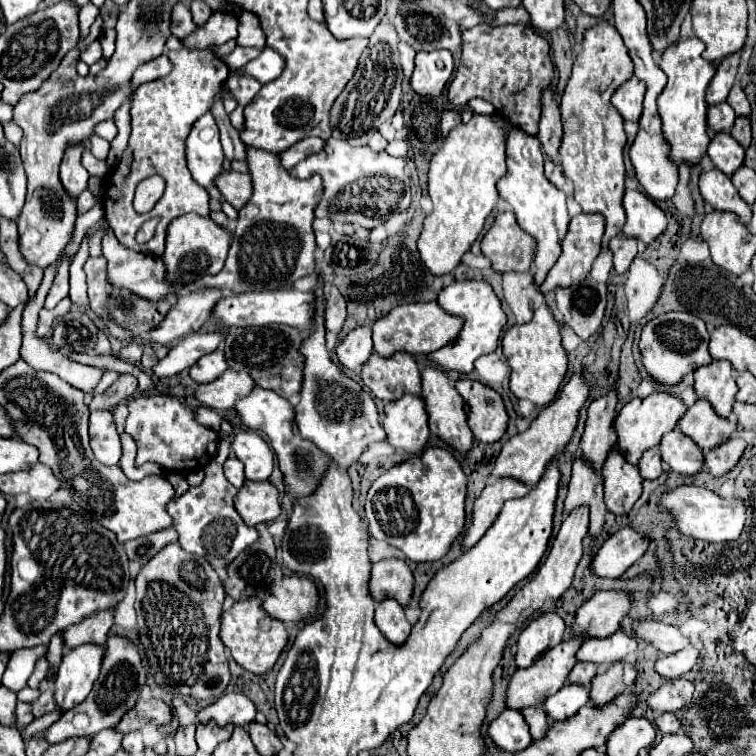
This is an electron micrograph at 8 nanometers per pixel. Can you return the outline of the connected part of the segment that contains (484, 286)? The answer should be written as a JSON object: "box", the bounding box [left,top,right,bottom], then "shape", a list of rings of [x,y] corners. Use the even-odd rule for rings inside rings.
{"box":[429,280,507,374],"shape":[[[463,280],[463,282],[453,282],[449,286],[445,286],[441,292],[439,292],[439,298],[437,298],[439,306],[445,308],[449,314],[455,314],[455,316],[463,316],[465,320],[465,326],[461,330],[461,334],[457,336],[457,340],[449,342],[445,348],[429,354],[429,358],[445,368],[445,370],[457,370],[461,374],[469,374],[473,370],[473,362],[483,356],[483,354],[491,354],[495,352],[497,344],[499,344],[499,336],[501,336],[501,330],[507,322],[507,316],[501,308],[501,302],[499,298],[495,296],[493,288],[485,282],[485,280]]]}

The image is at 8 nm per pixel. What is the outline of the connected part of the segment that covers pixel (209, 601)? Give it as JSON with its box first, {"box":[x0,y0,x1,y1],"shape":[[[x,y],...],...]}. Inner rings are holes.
{"box":[135,542,231,702],"shape":[[[177,542],[167,544],[157,556],[153,556],[153,560],[149,560],[141,568],[135,586],[137,586],[137,600],[135,600],[137,634],[143,644],[145,660],[153,674],[155,684],[173,694],[215,702],[229,686],[231,674],[229,674],[225,646],[221,644],[219,638],[219,616],[221,616],[225,592],[221,588],[221,580],[213,570],[213,566],[205,558],[187,554]]]}

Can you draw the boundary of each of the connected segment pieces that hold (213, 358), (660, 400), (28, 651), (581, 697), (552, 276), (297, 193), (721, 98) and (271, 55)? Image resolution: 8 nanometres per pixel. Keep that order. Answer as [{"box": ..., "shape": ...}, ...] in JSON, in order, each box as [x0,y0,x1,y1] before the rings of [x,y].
[{"box":[191,350,227,384],"shape":[[[215,350],[211,354],[205,354],[197,360],[195,366],[191,366],[191,378],[197,382],[197,384],[205,384],[205,382],[211,382],[215,380],[217,376],[221,376],[223,372],[227,370],[227,364],[225,364],[225,356],[221,350]]]},{"box":[615,392,687,464],"shape":[[[653,392],[647,398],[633,398],[629,404],[625,404],[615,420],[617,442],[619,442],[619,450],[625,454],[625,460],[631,464],[637,464],[641,454],[657,446],[663,434],[671,432],[677,426],[677,422],[683,418],[685,412],[687,412],[685,402],[667,392]]]},{"box":[3,648,45,692],"shape":[[[21,648],[17,652],[13,652],[7,670],[3,674],[3,686],[7,686],[13,692],[19,692],[21,688],[27,686],[27,678],[33,672],[33,666],[37,662],[39,656],[45,654],[45,648]]]},{"box":[543,684,589,722],"shape":[[[565,684],[557,694],[549,696],[543,704],[551,722],[567,720],[589,702],[589,688],[577,688],[577,684]]]},{"box":[541,214,605,292],"shape":[[[577,214],[571,218],[569,222],[569,230],[567,236],[563,240],[563,252],[557,260],[557,264],[549,270],[545,284],[541,284],[541,292],[551,292],[555,290],[555,286],[571,286],[571,284],[579,284],[587,278],[587,274],[591,272],[591,264],[593,260],[599,256],[601,252],[601,238],[603,238],[603,228],[605,228],[605,220],[601,214]]]},{"box":[185,146,321,294],"shape":[[[247,146],[245,152],[253,180],[253,194],[239,210],[225,268],[215,276],[203,276],[191,282],[185,288],[189,292],[199,288],[217,288],[235,294],[249,290],[281,290],[315,272],[317,244],[311,224],[315,218],[313,208],[317,206],[317,200],[321,200],[321,178],[313,176],[309,180],[293,180],[289,172],[277,164],[277,156],[271,152],[261,152],[251,146]]]},{"box":[705,54,739,106],"shape":[[[739,54],[727,56],[727,60],[717,64],[717,72],[707,88],[707,94],[705,94],[705,102],[709,106],[723,104],[727,100],[727,94],[735,82],[735,76],[737,76],[737,66],[739,66]]]},{"box":[237,48,285,84],"shape":[[[263,48],[263,52],[257,58],[253,58],[249,64],[245,64],[245,68],[241,68],[237,72],[255,78],[261,84],[267,84],[281,74],[283,66],[285,64],[283,64],[281,56],[277,56],[277,52],[273,52],[271,48]]]}]

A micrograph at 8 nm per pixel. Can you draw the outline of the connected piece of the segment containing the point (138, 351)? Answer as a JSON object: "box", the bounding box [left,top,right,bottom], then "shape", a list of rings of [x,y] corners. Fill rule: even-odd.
{"box":[119,343,142,364],"shape":[[[129,343],[120,351],[119,357],[129,364],[137,364],[141,361],[142,347],[137,343]]]}

